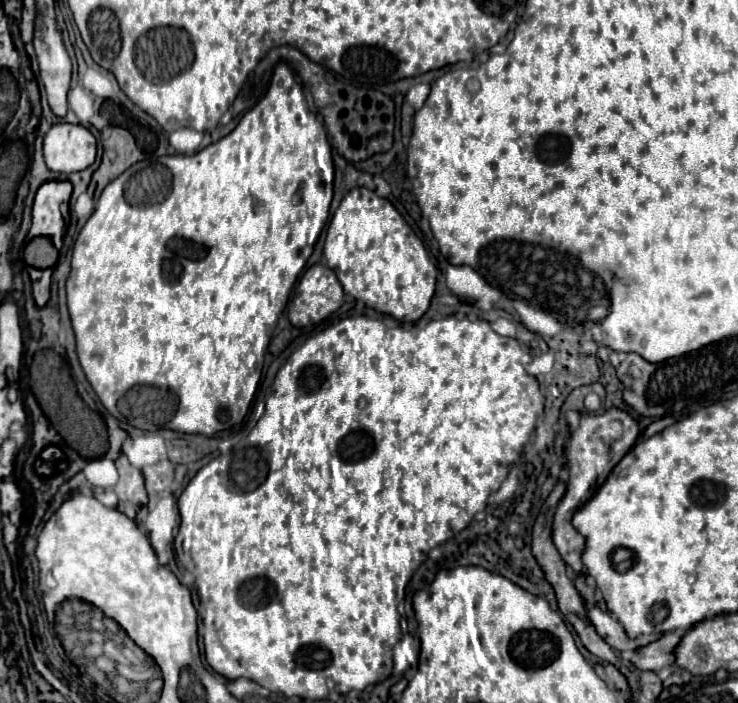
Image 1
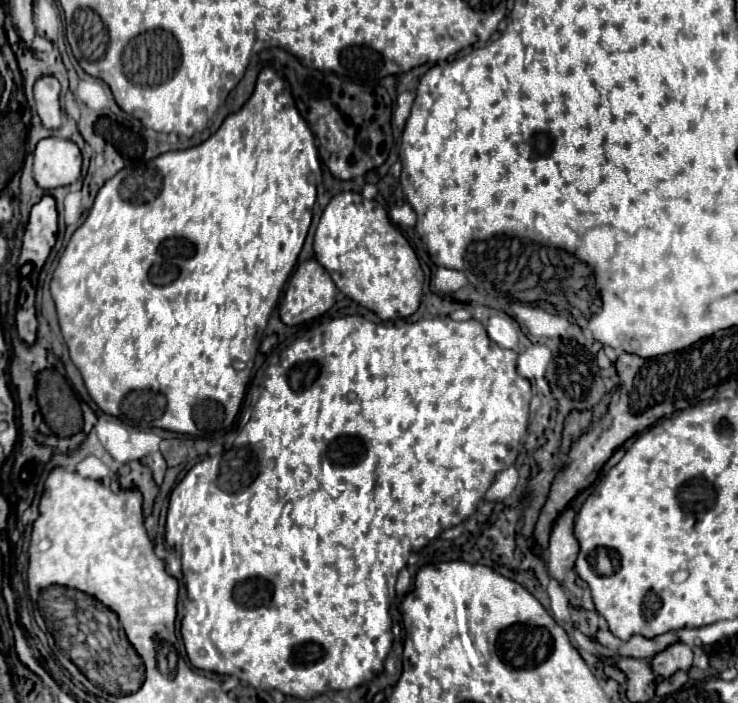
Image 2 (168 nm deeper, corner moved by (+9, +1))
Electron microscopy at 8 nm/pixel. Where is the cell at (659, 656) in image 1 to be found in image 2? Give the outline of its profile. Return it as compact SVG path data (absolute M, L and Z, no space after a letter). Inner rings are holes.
M674 643L666 651L658 653L650 663L654 673L662 677L672 677L676 671L688 673L692 667L692 661L694 661L692 647L688 647L686 643Z

